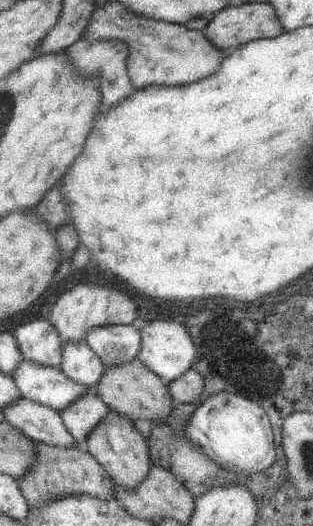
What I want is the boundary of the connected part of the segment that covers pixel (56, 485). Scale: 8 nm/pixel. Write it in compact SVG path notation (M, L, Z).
M36 441L37 452L34 463L30 466L31 472L27 476L19 478L19 484L25 498L33 509L46 507L53 499L67 495L91 495L103 500L113 500L116 498L115 486L117 482L113 480L106 468L86 449L80 445L64 447Z

